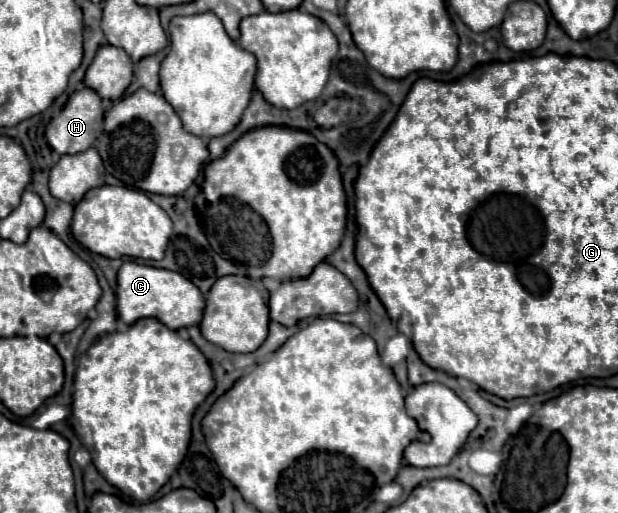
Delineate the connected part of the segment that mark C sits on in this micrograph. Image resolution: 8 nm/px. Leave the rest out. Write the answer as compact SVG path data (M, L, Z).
M124 262L118 270L116 310L126 324L134 324L140 318L158 318L170 330L178 330L202 320L204 296L188 278L182 278L182 274L136 262Z

